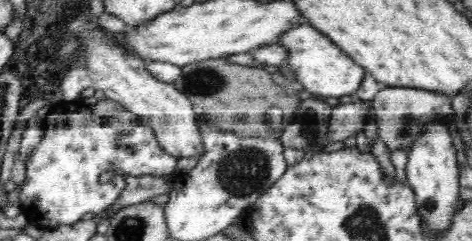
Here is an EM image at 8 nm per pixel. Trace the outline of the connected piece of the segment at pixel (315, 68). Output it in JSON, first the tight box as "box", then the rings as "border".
{"box":[277,23,366,98],"border":[[[309,23],[292,26],[279,35],[277,42],[280,48],[288,50],[285,63],[293,69],[306,93],[310,92],[323,98],[350,96],[364,81],[366,70],[342,51],[338,45],[335,45],[328,36]]]}

